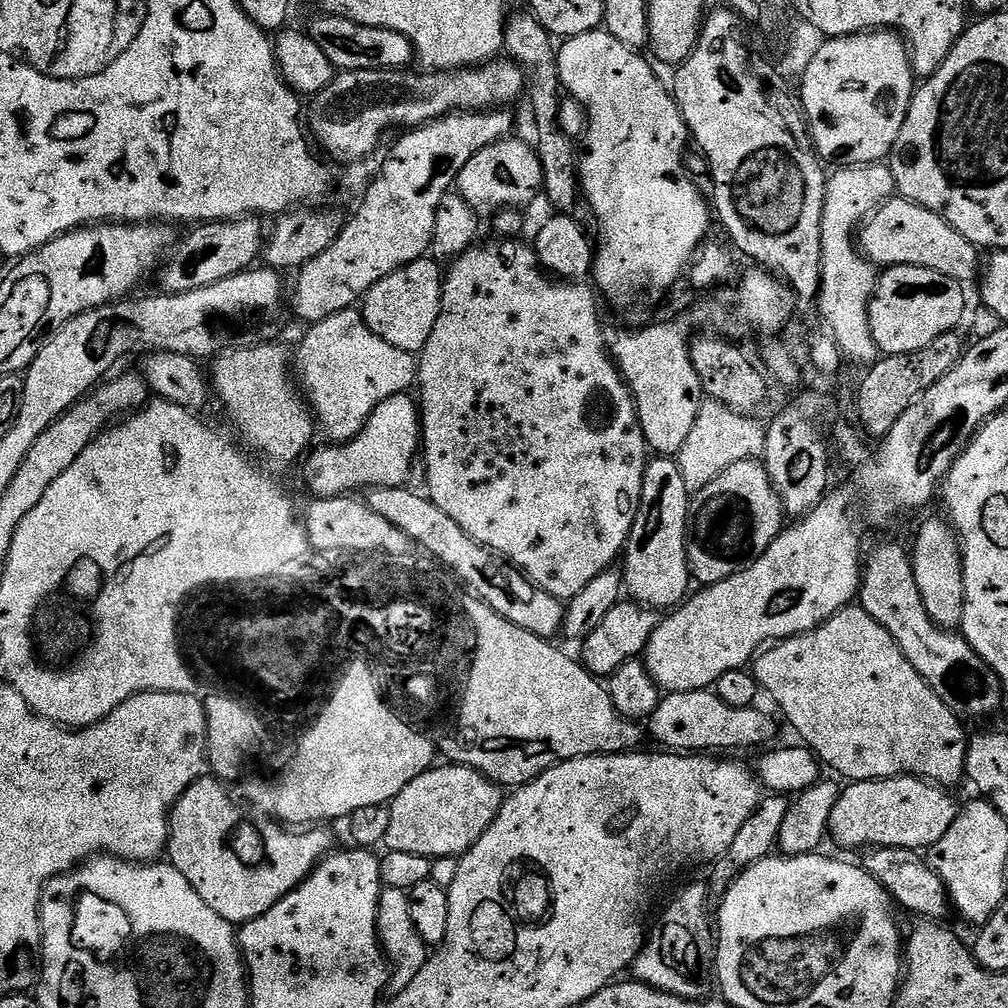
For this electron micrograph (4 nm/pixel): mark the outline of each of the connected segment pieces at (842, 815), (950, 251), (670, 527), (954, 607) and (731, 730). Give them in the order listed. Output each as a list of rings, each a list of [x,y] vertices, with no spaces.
[[[895,776],[889,780],[857,780],[849,783],[841,791],[838,802],[834,806],[834,814],[830,814],[828,836],[836,839],[844,848],[915,848],[927,850],[950,830],[958,811],[958,804],[952,801],[951,791],[941,785],[922,780],[918,776]]]
[[[903,198],[886,201],[864,221],[858,232],[858,251],[874,266],[896,268],[900,264],[909,264],[934,270],[961,286],[967,285],[967,280],[975,281],[982,268],[981,249],[962,238],[962,234],[934,214],[934,210],[926,210]]]
[[[652,458],[644,472],[642,498],[632,533],[622,556],[624,586],[635,603],[653,610],[672,610],[689,595],[688,529],[690,493],[682,482],[682,470],[672,458]]]
[[[947,519],[928,520],[917,530],[910,559],[926,614],[939,628],[959,629],[964,623],[964,565],[960,563],[960,538]]]
[[[690,690],[689,692],[670,692],[661,699],[659,706],[654,710],[654,714],[648,717],[646,721],[646,732],[657,740],[659,747],[664,750],[671,750],[676,754],[716,754],[719,748],[756,748],[759,744],[764,744],[767,740],[772,740],[776,736],[776,724],[764,712],[759,712],[759,707],[751,708],[735,708],[734,706],[726,706],[726,702],[722,702],[722,698],[718,698],[715,691],[712,690]]]

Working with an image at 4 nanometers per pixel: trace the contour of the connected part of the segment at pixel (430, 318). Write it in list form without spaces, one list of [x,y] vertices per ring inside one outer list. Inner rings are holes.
[[[427,256],[408,263],[372,287],[364,296],[360,313],[372,333],[400,350],[418,354],[429,341],[441,313],[444,272]]]

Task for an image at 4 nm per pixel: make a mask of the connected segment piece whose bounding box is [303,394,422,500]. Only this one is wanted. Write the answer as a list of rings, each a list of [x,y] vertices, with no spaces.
[[[401,394],[386,398],[370,414],[366,426],[347,442],[332,442],[329,448],[309,451],[304,464],[304,480],[313,497],[325,500],[335,496],[356,494],[359,488],[402,488],[409,483],[412,463],[417,463],[422,448],[422,425],[418,404],[411,395]]]

